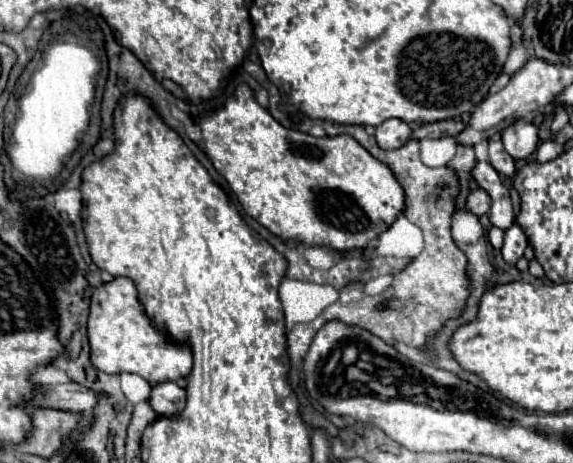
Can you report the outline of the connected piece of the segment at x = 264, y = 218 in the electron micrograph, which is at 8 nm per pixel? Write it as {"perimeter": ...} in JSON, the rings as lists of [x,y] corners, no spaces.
{"perimeter":[[[240,84],[214,112],[204,112],[194,120],[202,130],[204,154],[214,164],[216,172],[230,184],[244,212],[254,220],[260,220],[258,224],[284,242],[332,246],[336,250],[362,250],[404,210],[404,190],[396,182],[392,170],[376,160],[358,140],[346,134],[314,138],[310,134],[284,128],[254,100],[248,84]]]}

